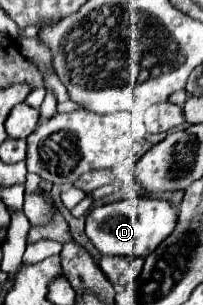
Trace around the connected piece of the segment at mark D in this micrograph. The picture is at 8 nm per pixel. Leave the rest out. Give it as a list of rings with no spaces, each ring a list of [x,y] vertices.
[[[122,200],[94,208],[86,216],[86,236],[102,256],[140,256],[146,258],[156,246],[170,236],[176,226],[176,210],[162,200]]]

